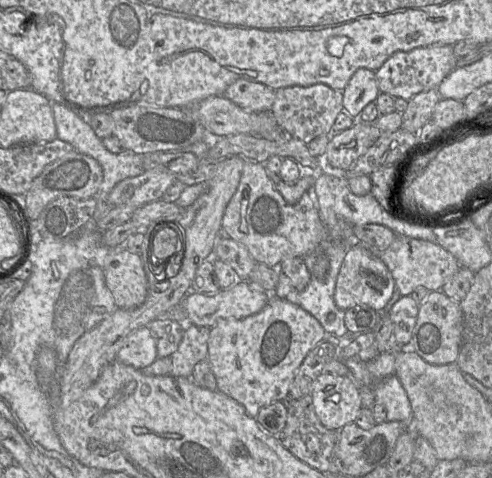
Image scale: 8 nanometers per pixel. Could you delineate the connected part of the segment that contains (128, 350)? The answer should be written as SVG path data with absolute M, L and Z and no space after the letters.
M147 326L133 331L117 353L121 363L142 370L158 358L156 341Z

